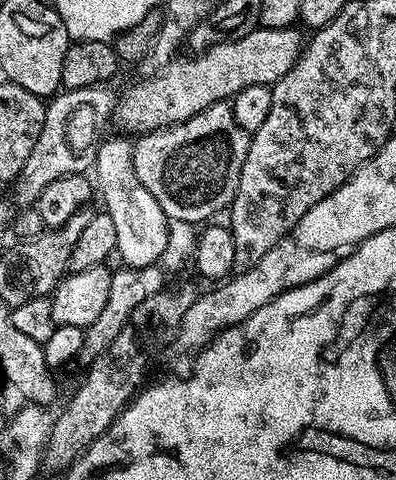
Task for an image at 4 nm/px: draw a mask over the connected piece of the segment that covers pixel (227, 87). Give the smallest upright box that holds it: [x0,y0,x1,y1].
[112,27,304,134]

